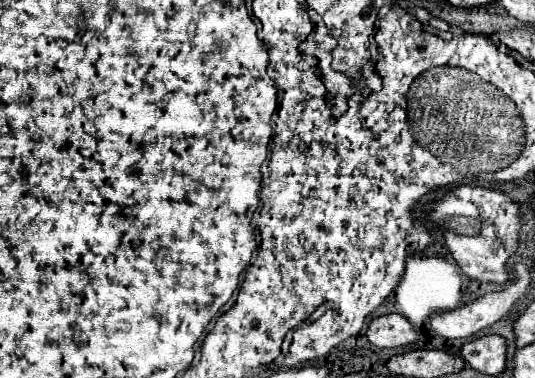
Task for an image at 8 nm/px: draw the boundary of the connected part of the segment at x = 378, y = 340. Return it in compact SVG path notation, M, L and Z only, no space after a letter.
M386 314L370 322L366 338L378 348L400 348L414 342L418 334L402 314Z

